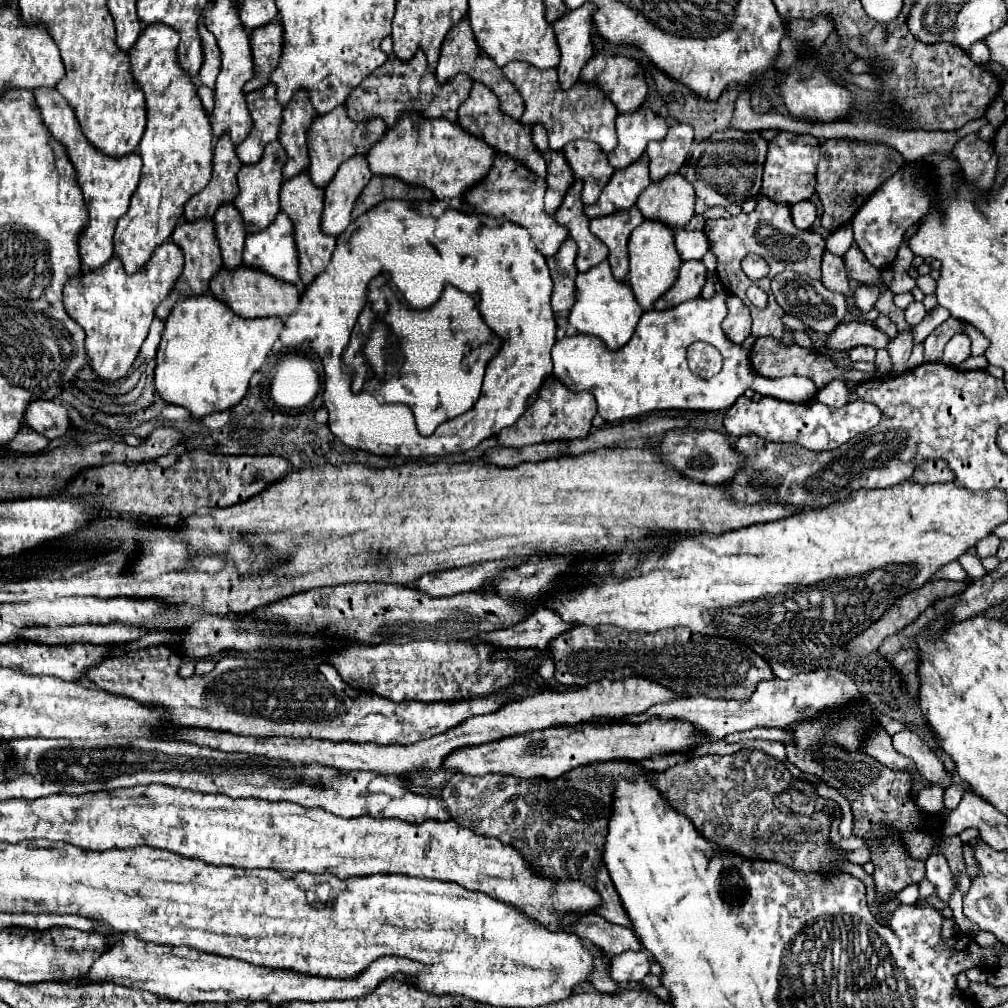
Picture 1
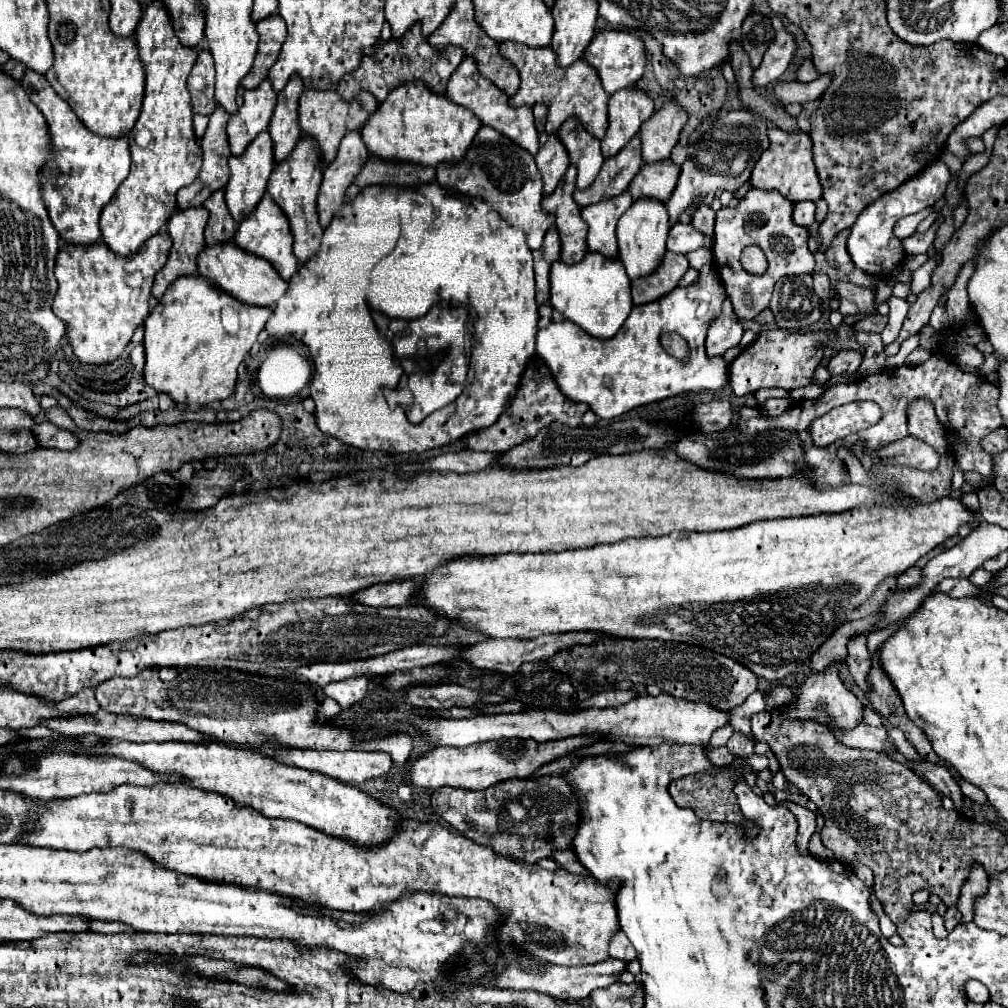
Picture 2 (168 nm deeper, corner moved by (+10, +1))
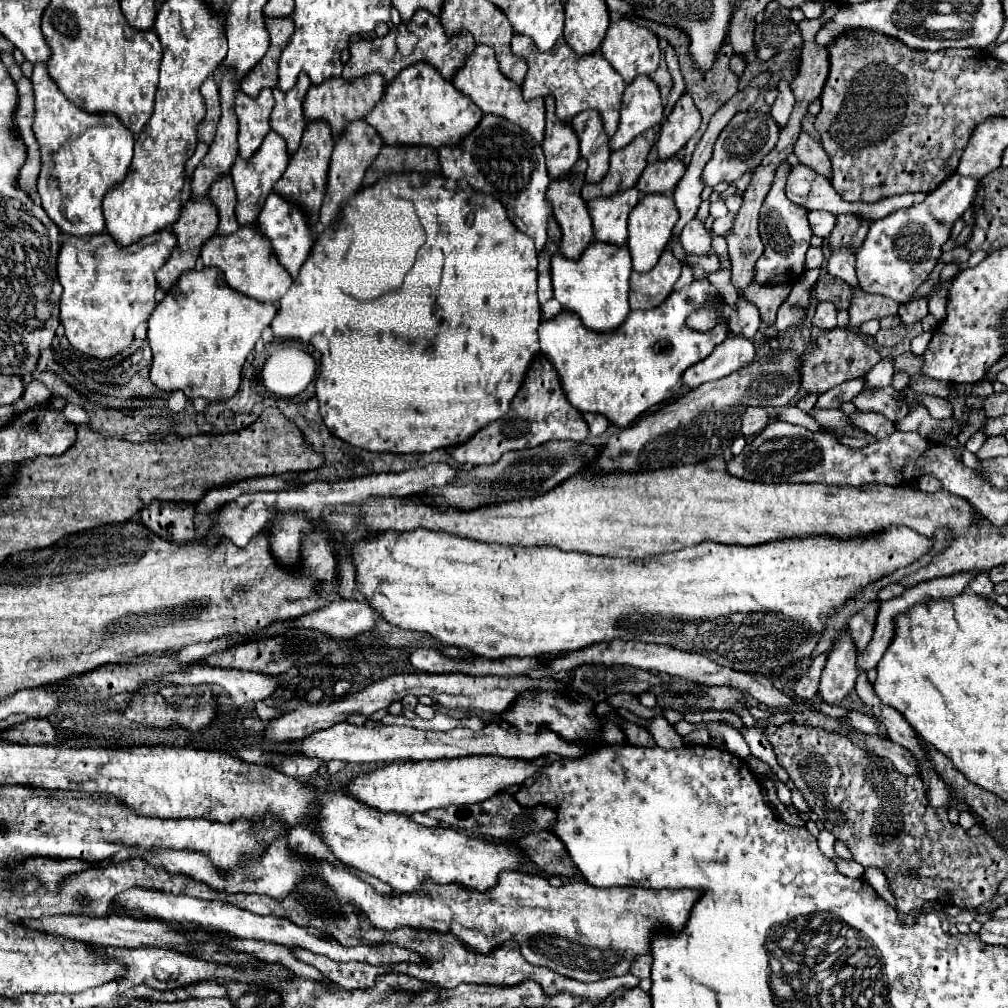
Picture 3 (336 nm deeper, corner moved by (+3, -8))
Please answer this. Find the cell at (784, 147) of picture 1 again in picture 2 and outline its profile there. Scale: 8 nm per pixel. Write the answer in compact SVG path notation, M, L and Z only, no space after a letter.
M778 127L768 131L770 137L770 147L764 149L762 157L758 159L754 171L752 171L752 187L756 189L766 189L766 191L778 191L784 195L788 201L798 203L798 201L816 201L822 197L822 187L812 163L812 141L808 133L804 131L782 131Z

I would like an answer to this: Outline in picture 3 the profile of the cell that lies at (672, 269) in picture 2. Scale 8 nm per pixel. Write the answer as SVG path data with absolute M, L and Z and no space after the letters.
M665 248L659 262L645 274L631 272L629 304L631 310L647 310L659 306L671 292L681 274L681 262L673 256L671 248Z

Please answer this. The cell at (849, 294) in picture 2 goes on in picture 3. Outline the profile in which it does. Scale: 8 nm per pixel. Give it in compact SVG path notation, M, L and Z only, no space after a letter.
M823 274L817 284L813 286L813 298L817 302L833 302L837 308L847 310L849 308L849 298L851 298L851 286L841 280L835 278L831 274Z

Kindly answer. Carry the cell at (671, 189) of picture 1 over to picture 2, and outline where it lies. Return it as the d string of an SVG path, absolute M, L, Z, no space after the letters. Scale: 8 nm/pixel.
M670 159L644 165L640 167L638 175L632 179L628 193L634 201L638 199L656 199L656 201L668 201L676 183L678 183L680 167L674 165Z

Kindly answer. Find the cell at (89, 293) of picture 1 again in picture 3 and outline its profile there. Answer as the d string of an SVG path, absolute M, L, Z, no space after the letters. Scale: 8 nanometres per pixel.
M169 228L141 238L133 246L119 246L107 232L95 236L69 236L57 256L57 276L63 286L61 322L67 340L83 354L107 358L123 352L137 324L145 322L155 300L155 272L173 252L177 240Z

